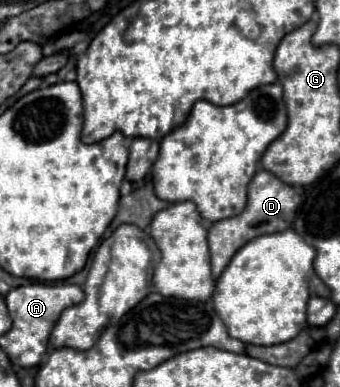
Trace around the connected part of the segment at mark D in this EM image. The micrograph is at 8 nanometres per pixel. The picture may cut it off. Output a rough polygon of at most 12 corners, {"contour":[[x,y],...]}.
{"contour":[[267,170],[247,208],[209,228],[213,282],[261,234],[291,228],[301,196]]}

